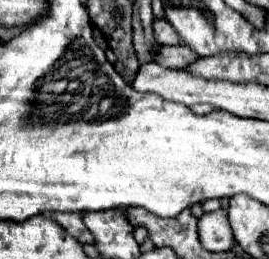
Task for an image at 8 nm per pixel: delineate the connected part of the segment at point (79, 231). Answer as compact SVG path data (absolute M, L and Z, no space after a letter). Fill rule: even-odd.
M51 213L51 217L69 233L73 235L79 243L95 243L93 235L89 233L89 229L83 223L83 215L81 213Z

